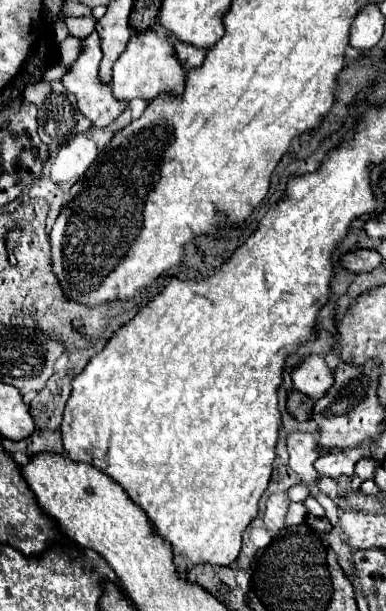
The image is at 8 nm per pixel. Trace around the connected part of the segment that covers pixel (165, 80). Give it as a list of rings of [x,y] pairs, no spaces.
[[[141,32],[133,34],[127,50],[117,58],[113,66],[113,94],[121,102],[131,102],[133,98],[155,100],[159,94],[173,94],[181,96],[185,88],[185,72],[177,64],[173,46],[169,44],[163,32]]]

